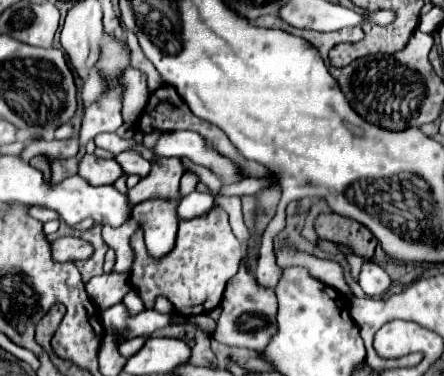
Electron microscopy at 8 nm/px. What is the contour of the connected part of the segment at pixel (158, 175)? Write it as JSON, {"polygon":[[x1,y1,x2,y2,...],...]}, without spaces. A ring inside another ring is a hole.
{"polygon":[[156,155,156,161,152,163,152,169,146,177,142,177,130,191,128,197,136,205,140,201,146,201,150,197,162,195,162,197,178,197,178,183,180,177,186,173,182,159,178,157,160,157]]}

